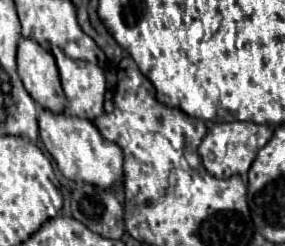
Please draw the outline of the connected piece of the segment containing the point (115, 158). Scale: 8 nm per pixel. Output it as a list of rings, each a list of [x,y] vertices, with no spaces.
[[[42,109],[40,137],[42,137],[46,151],[54,157],[60,173],[66,179],[84,181],[84,183],[90,183],[102,189],[114,189],[124,179],[122,149],[116,143],[106,141],[90,121],[70,117],[70,115],[54,115]]]

